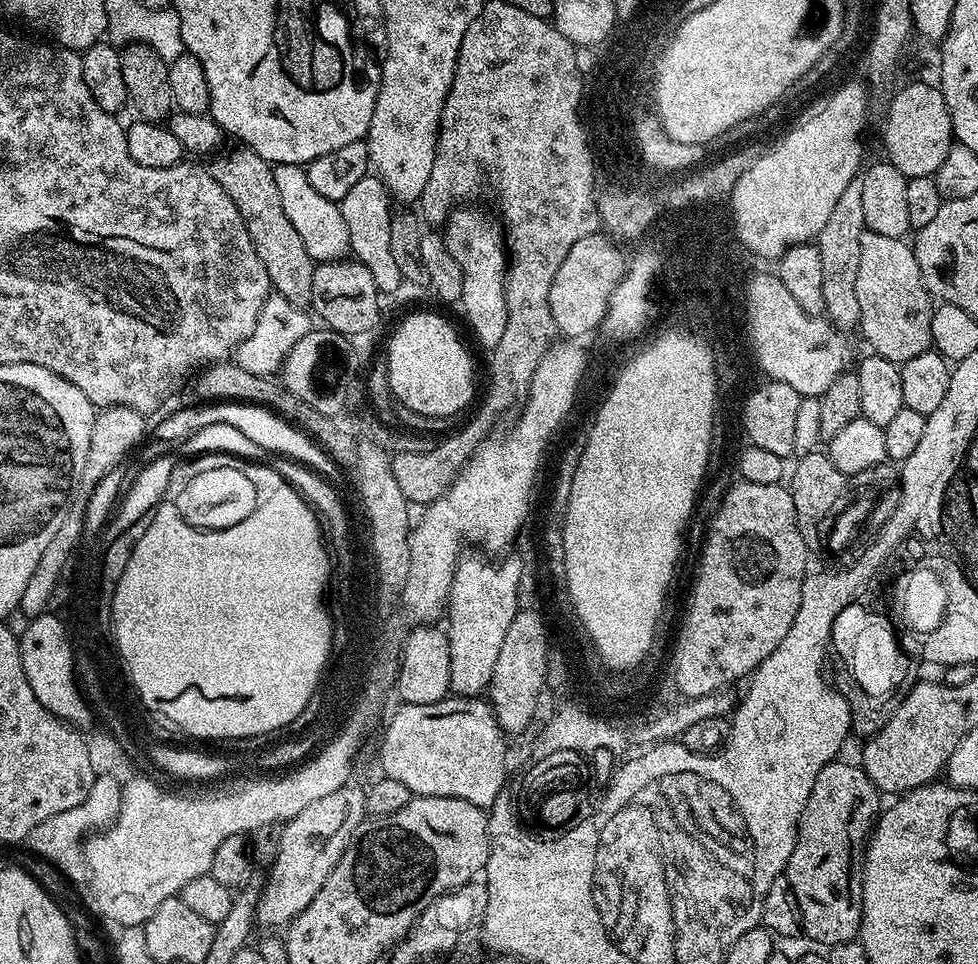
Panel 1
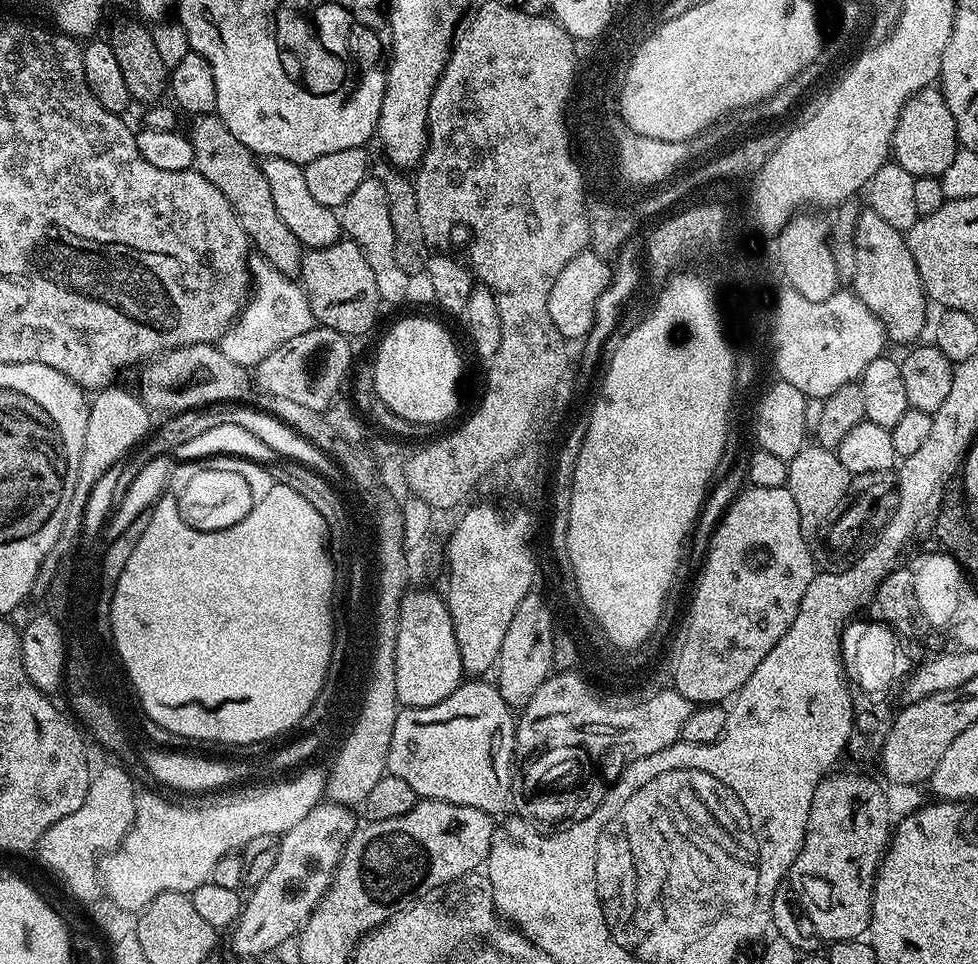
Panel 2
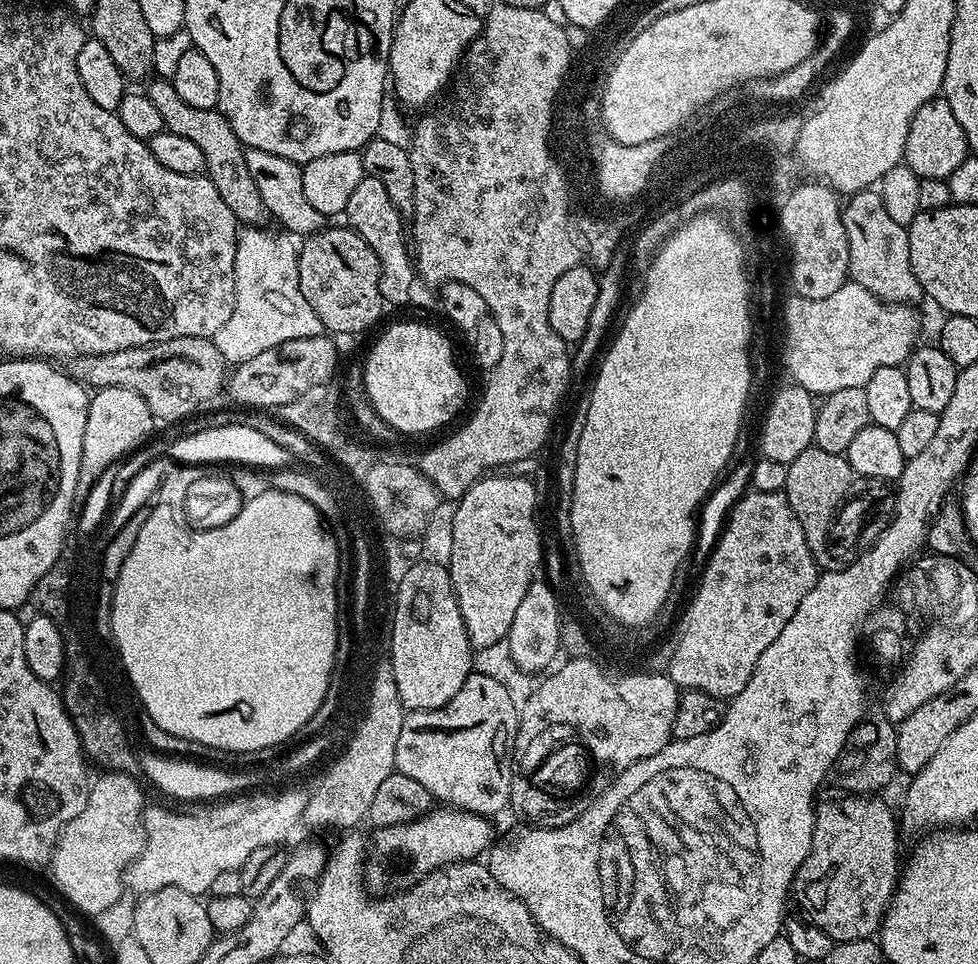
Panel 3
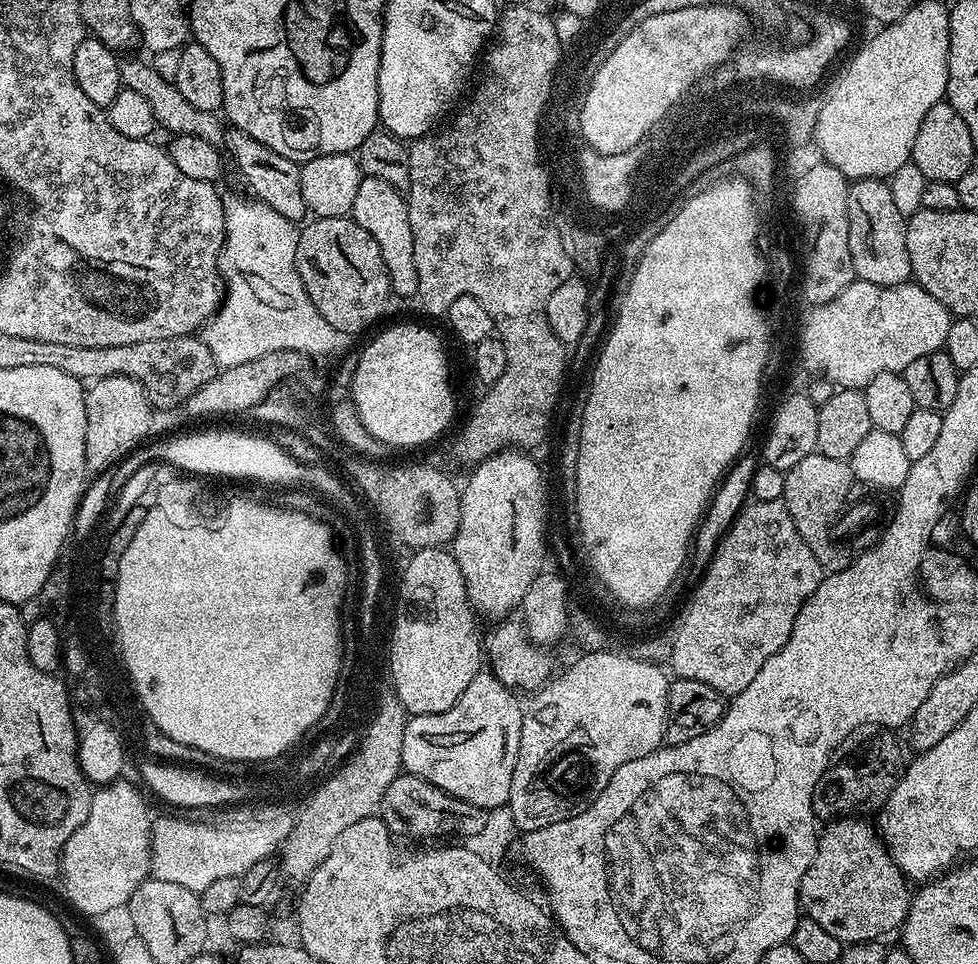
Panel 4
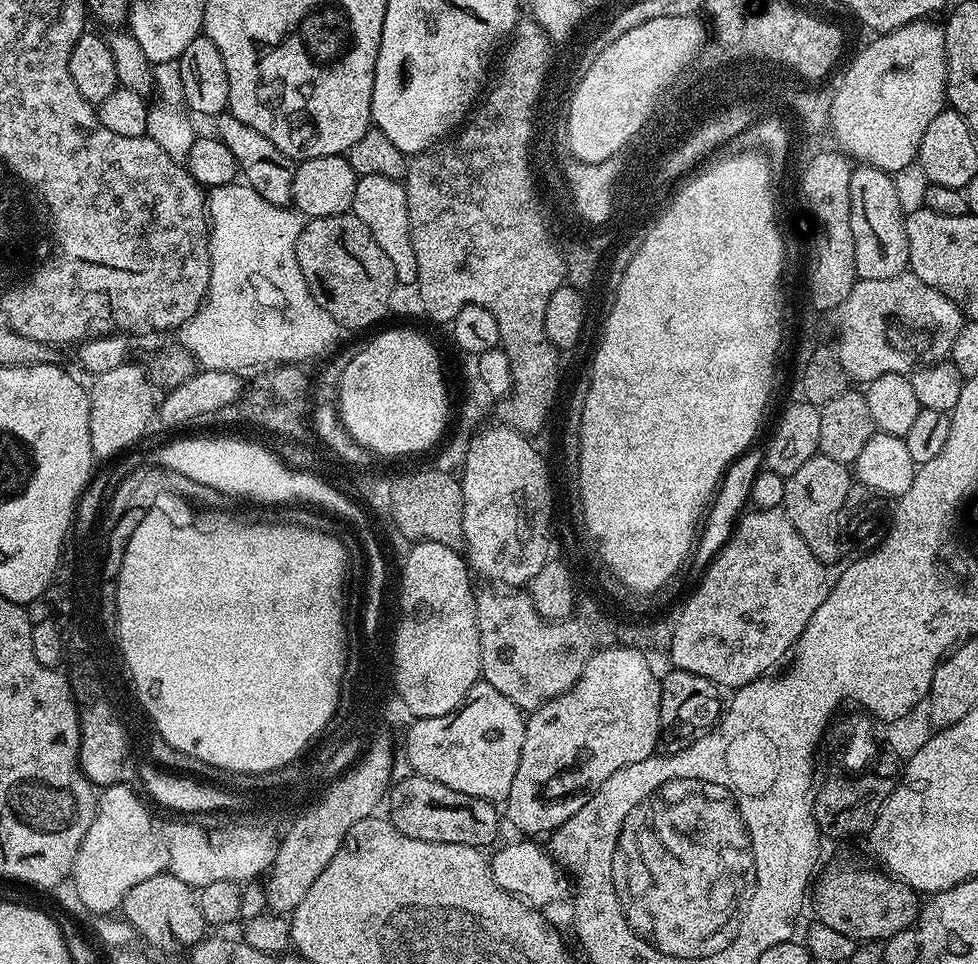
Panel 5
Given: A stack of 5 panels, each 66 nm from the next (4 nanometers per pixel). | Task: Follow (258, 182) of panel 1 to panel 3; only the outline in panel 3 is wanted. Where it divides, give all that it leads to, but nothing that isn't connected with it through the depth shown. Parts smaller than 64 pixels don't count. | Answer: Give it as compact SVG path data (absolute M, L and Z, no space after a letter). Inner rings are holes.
M152 78L147 81L146 95L155 109L162 114L162 122L165 129L174 134L182 134L182 138L190 138L198 150L202 150L204 159L204 172L208 180L218 186L218 194L222 194L222 202L230 206L237 221L244 226L260 226L265 223L268 211L262 200L262 194L258 192L258 182L250 174L246 166L245 147L241 144L238 134L230 126L228 119L220 113L219 107L198 110L198 106L189 106L182 102L174 90L171 79Z

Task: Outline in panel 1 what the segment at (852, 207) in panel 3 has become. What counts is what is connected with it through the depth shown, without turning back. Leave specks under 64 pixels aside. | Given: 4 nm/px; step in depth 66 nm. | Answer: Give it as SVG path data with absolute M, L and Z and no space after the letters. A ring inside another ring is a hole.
M864 231L861 234L861 262L858 267L857 278L857 298L858 298L858 310L860 311L859 329L864 330L864 336L868 339L868 344L875 355L886 358L890 362L901 365L906 363L910 358L914 358L918 354L929 351L932 348L932 335L930 334L930 322L932 321L932 309L934 307L933 297L926 290L924 285L924 279L920 273L920 267L918 266L918 258L914 254L911 243L907 239L899 236L887 236L886 234L878 234L877 232Z

